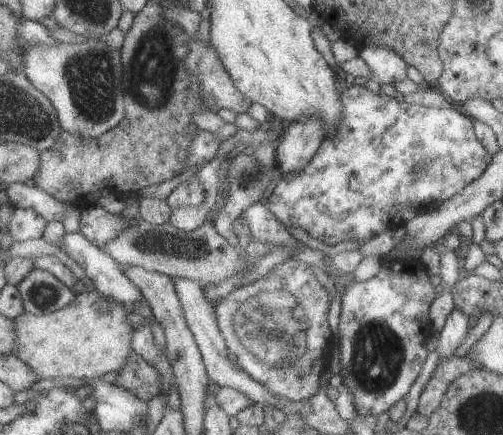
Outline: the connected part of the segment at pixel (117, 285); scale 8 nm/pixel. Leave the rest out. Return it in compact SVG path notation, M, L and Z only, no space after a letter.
M82 231L68 232L65 241L58 247L86 270L95 289L109 299L117 299L119 303L131 307L135 301L144 300L141 291L127 277L122 265L89 241Z

